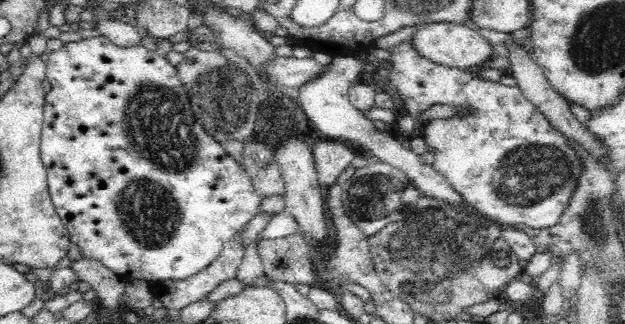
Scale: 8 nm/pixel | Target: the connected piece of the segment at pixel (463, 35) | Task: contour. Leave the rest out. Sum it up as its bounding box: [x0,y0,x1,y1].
[412,22,494,70]

